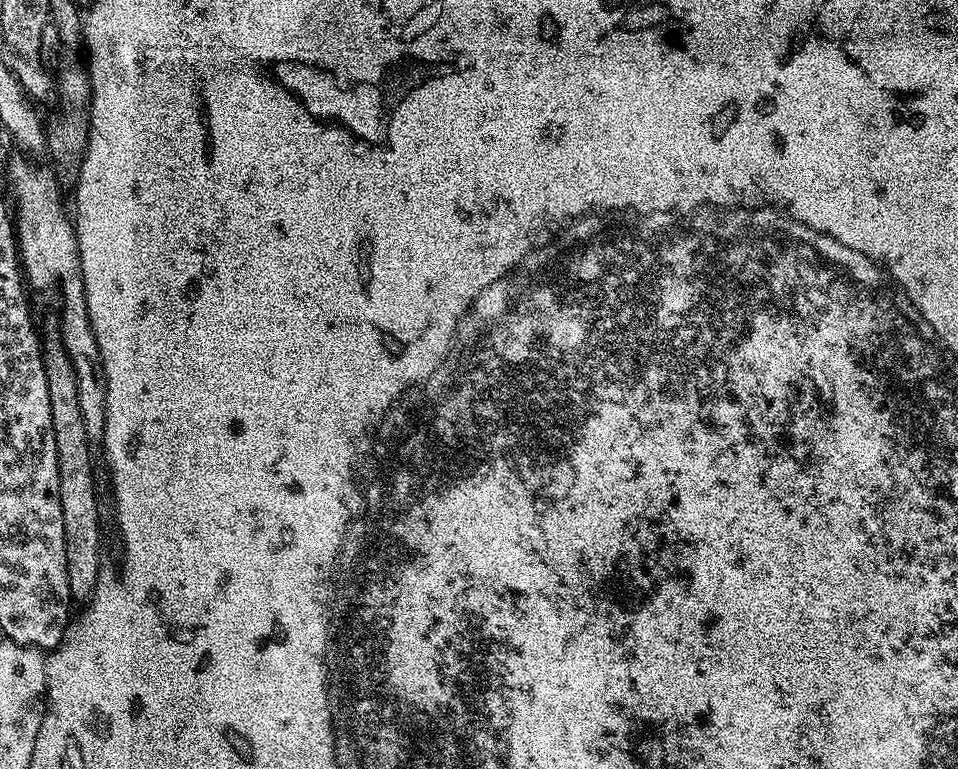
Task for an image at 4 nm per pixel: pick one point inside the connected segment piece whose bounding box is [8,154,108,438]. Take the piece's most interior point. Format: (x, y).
(46, 241)

